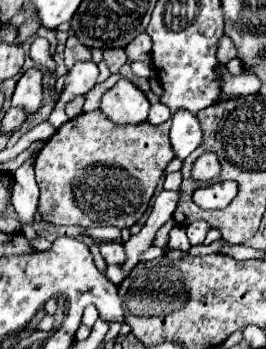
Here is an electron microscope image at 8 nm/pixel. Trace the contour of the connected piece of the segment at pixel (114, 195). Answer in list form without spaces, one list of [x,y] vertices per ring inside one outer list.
[[[102,111],[82,113],[76,119],[64,123],[56,133],[44,143],[34,159],[34,175],[40,187],[40,217],[52,225],[76,225],[76,227],[102,227],[114,225],[118,229],[132,227],[142,219],[154,189],[166,169],[174,159],[170,145],[170,121],[162,125],[152,125],[148,121],[140,125],[116,125]]]

